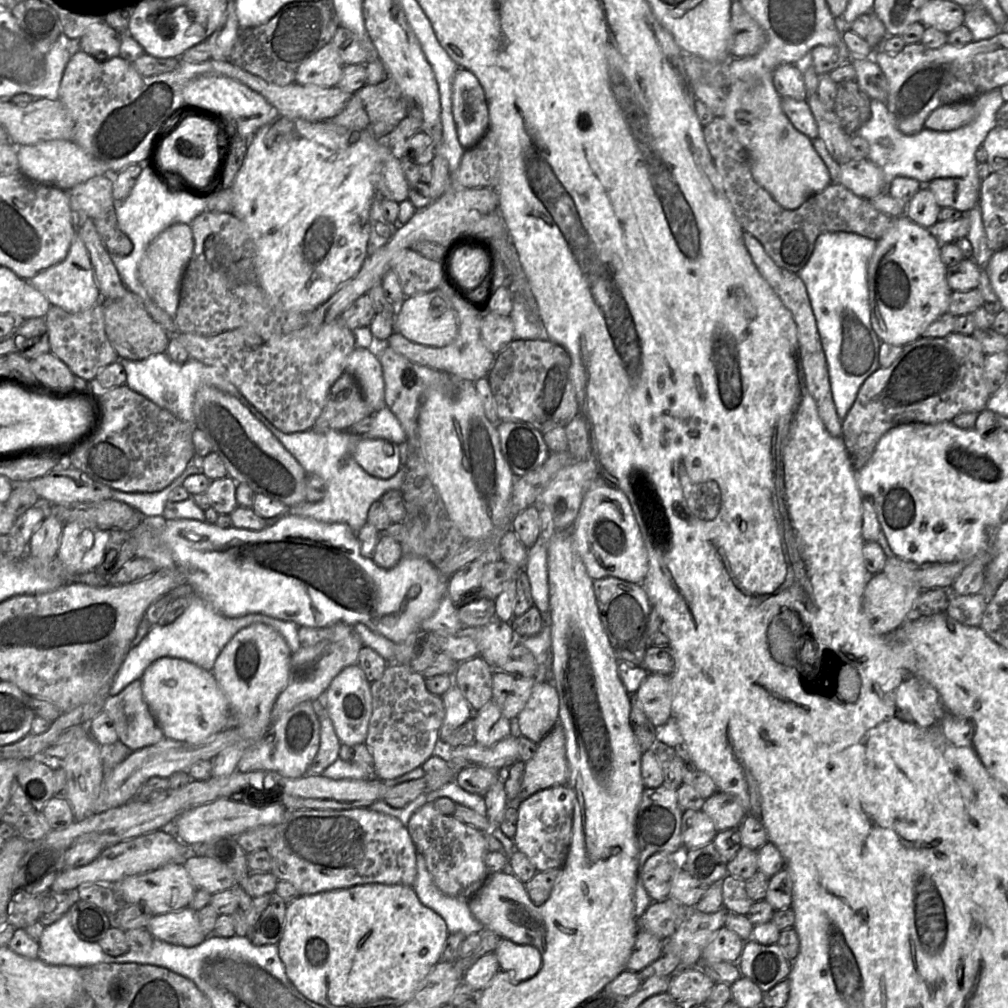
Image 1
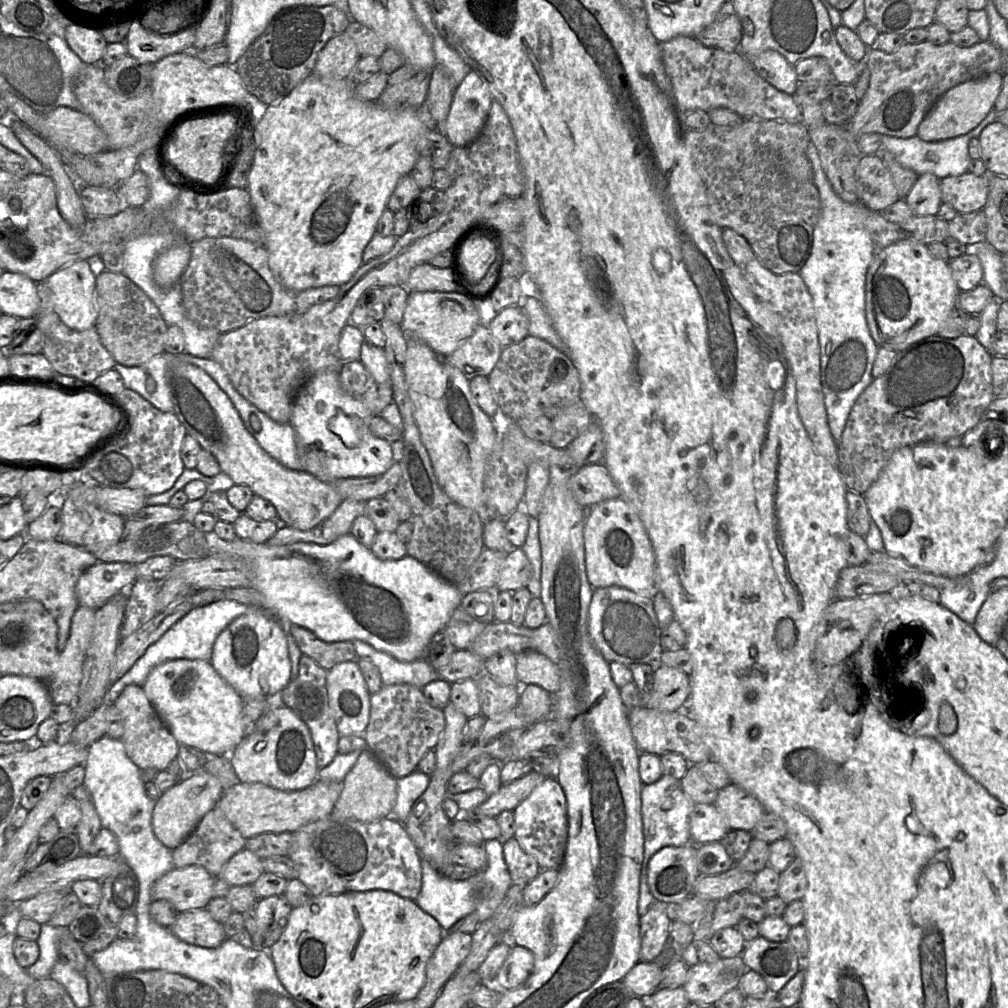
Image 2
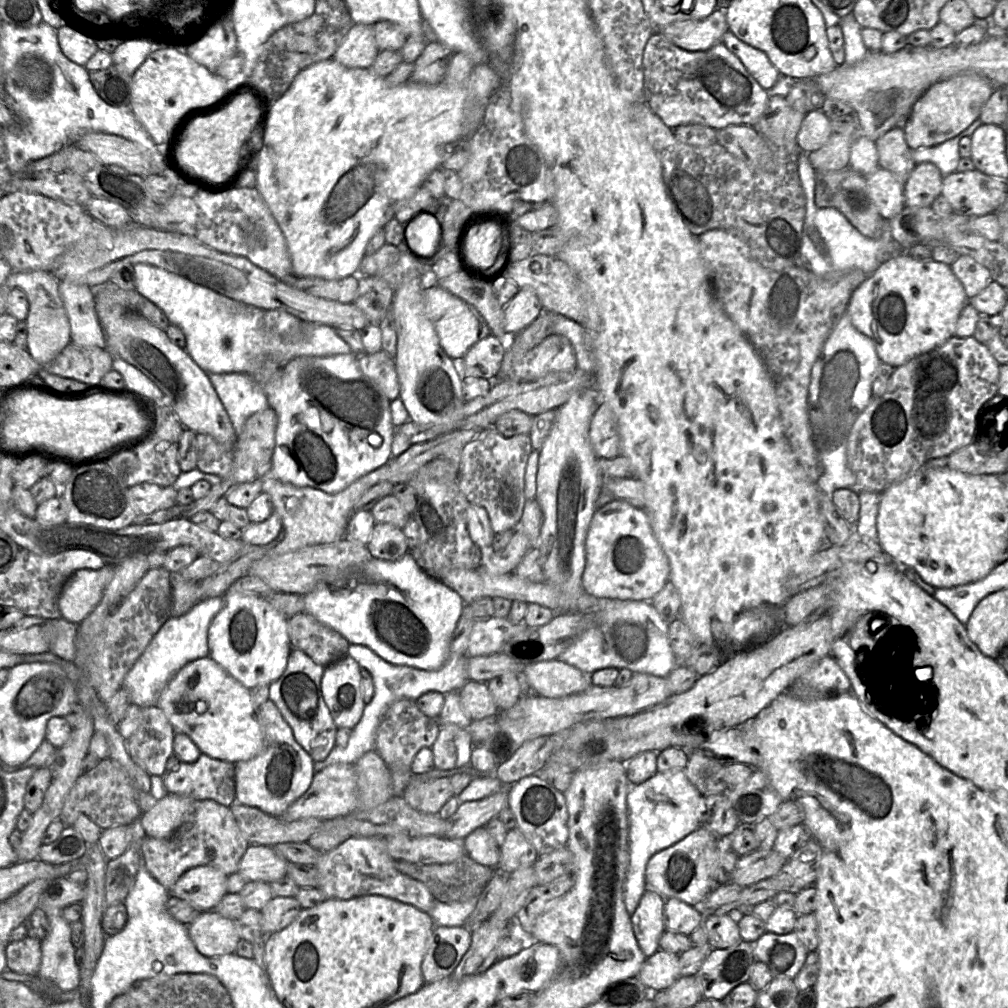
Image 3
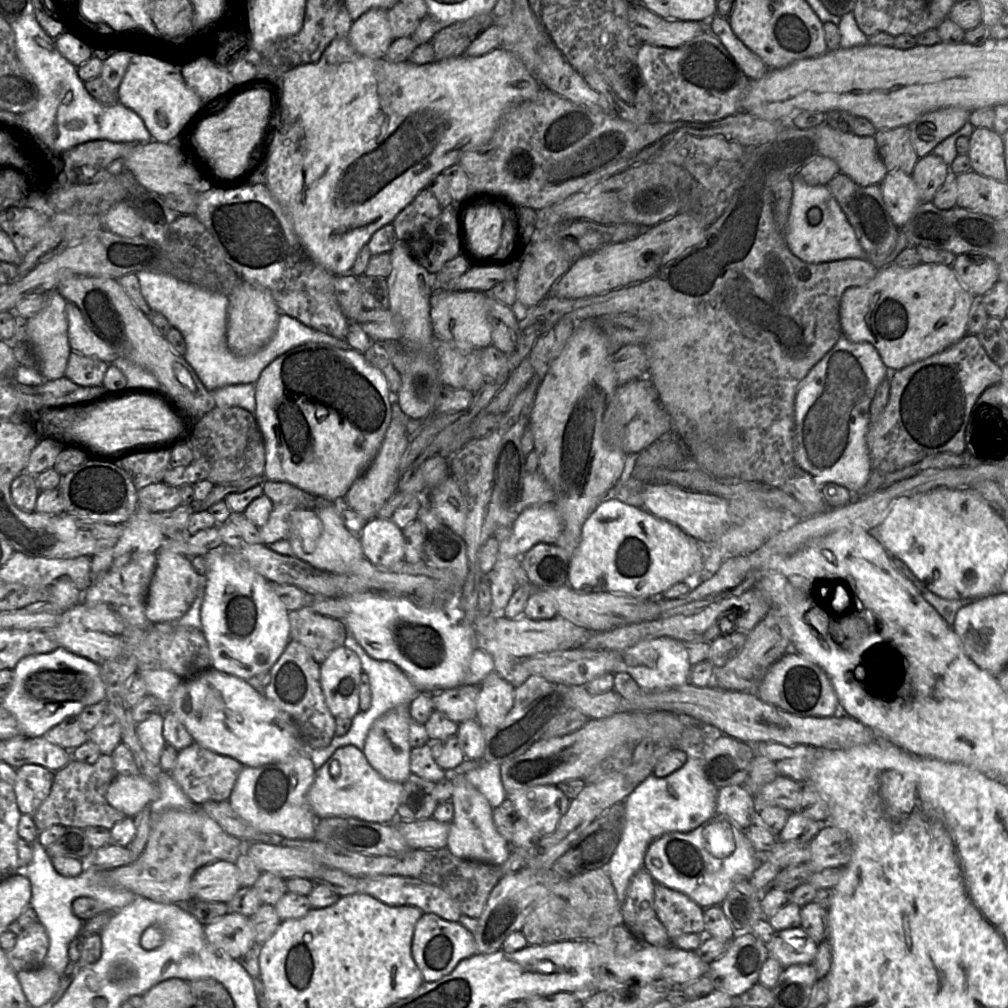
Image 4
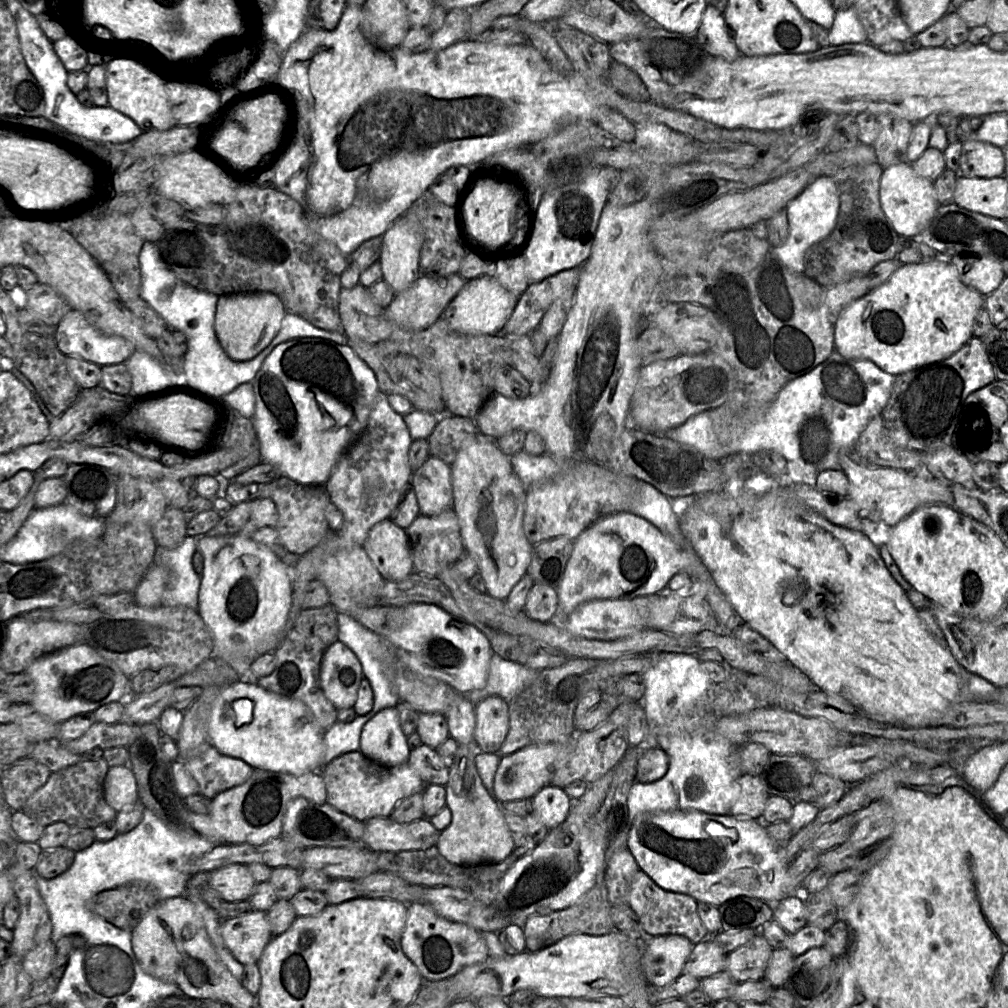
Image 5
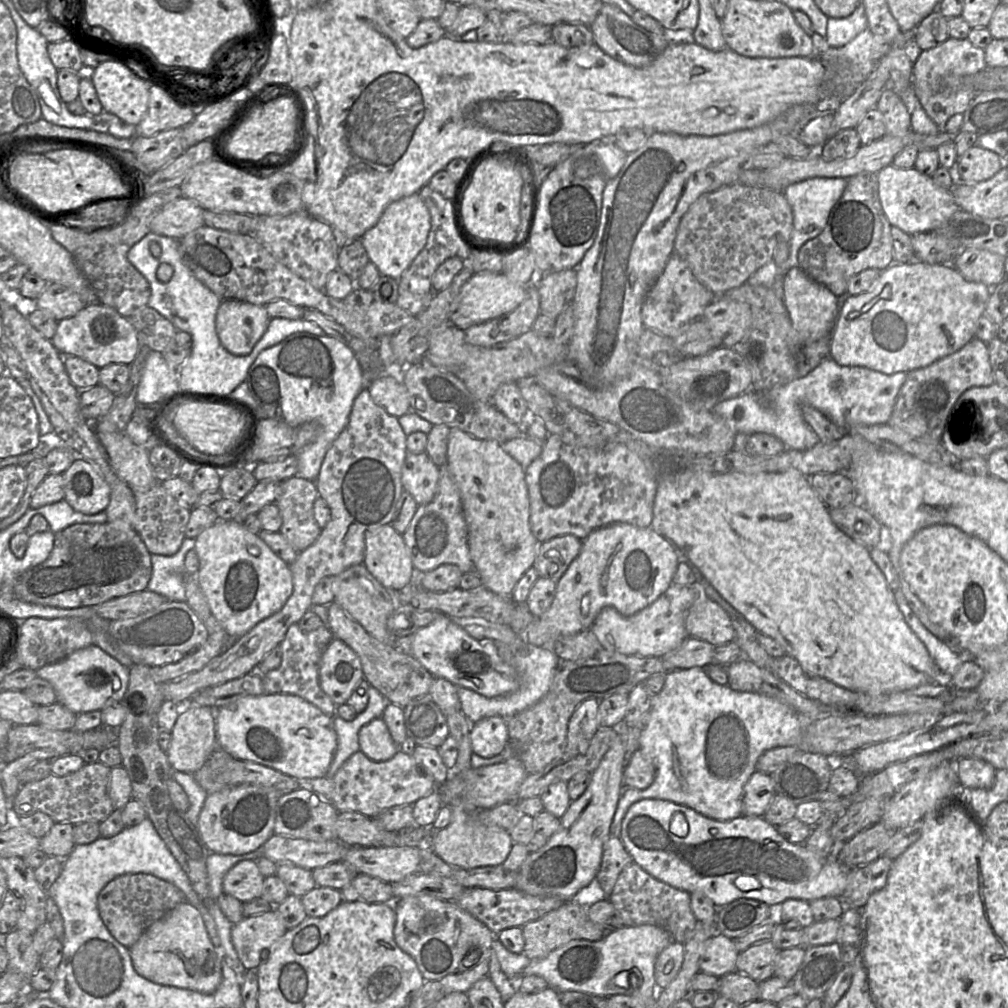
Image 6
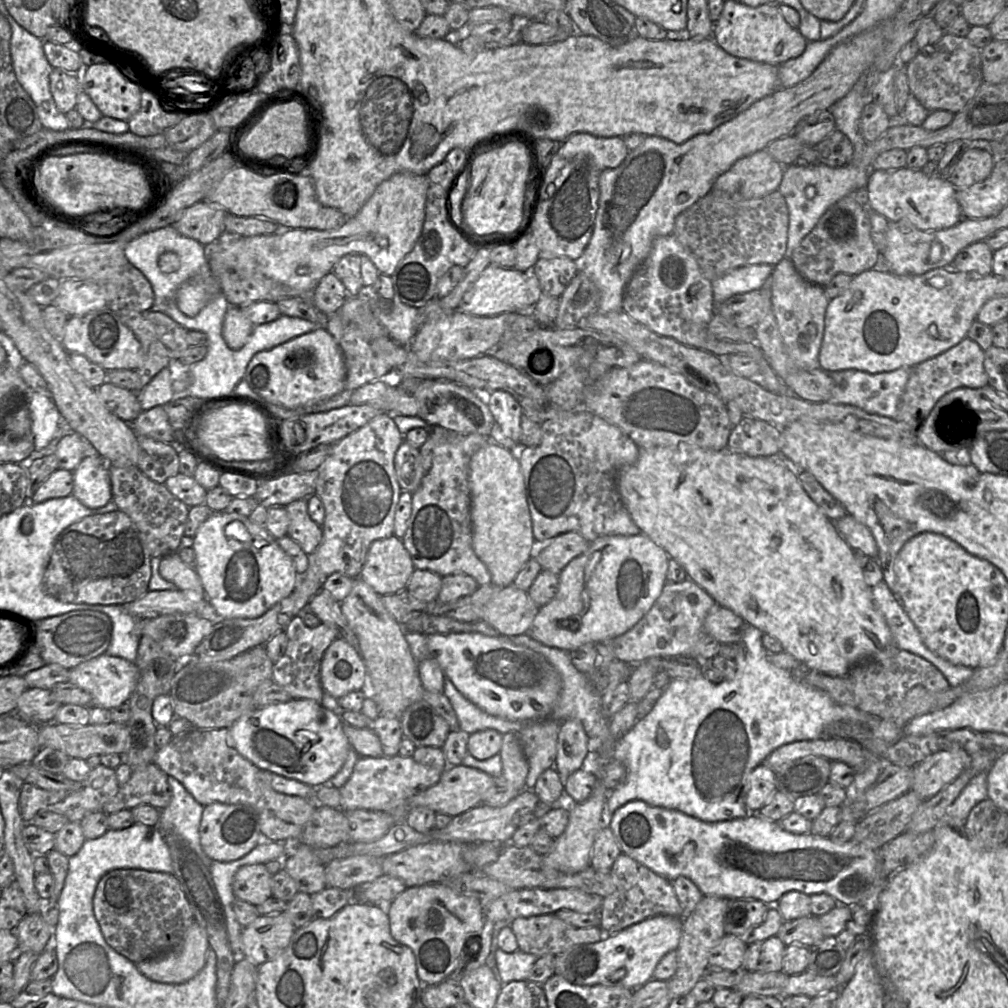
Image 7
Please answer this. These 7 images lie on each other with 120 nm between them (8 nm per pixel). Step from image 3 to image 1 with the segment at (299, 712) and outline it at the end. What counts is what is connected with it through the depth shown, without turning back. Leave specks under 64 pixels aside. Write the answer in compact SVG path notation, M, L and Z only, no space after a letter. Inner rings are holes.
M322 699L312 702L320 725L320 745L313 761L304 776L321 775L339 758L341 743L335 733L333 723L325 709Z

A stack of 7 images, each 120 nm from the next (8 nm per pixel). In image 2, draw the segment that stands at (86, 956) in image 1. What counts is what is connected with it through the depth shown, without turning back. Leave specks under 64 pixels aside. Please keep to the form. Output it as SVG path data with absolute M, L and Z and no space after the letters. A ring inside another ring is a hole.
M41 924L41 931L36 940L39 946L37 961L27 968L28 974L36 979L49 977L55 963L60 959L58 941L63 935L71 935L66 927L54 927Z

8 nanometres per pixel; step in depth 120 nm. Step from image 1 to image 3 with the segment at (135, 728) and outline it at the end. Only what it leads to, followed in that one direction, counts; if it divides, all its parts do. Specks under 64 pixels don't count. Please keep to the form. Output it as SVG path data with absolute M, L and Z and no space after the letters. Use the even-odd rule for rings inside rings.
M158 706L143 707L138 729L126 739L126 749L139 767L149 775L163 776L166 773L166 762L173 752L174 729L165 713Z

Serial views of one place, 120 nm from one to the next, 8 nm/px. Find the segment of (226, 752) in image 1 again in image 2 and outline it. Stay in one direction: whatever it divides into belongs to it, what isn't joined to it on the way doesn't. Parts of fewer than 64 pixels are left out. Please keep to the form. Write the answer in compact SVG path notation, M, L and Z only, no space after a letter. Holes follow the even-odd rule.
M250 610L234 619L216 638L210 660L217 673L243 697L270 698L291 680L286 633L282 627ZM197 771L191 777L162 792L152 813L152 828L156 838L164 846L175 849L194 831L206 813L217 805L222 794L219 779L205 771Z

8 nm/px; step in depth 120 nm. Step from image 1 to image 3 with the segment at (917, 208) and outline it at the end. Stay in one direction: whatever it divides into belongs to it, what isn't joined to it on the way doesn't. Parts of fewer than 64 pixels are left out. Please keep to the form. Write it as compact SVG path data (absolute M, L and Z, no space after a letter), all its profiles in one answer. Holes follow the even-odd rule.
M931 162L916 165L904 185L906 205L910 207L931 207L942 194L944 174Z

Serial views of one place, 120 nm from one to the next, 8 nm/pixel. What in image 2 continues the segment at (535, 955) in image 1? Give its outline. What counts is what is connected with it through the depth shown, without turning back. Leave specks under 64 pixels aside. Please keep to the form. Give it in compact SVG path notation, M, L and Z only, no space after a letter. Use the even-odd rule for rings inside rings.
M512 945L511 951L505 959L502 967L493 979L491 985L485 985L491 990L502 991L515 988L527 980L534 967L534 957L532 952L518 945Z

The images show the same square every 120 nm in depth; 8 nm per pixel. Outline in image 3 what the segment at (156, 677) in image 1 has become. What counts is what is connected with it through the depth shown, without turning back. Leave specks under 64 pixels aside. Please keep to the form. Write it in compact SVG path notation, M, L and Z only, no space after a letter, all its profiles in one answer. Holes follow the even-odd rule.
M209 656L195 659L183 666L161 692L157 706L165 713L174 732L186 734L202 753L212 758L235 764L255 757L263 749L264 735L256 716L257 708L250 698L250 690Z

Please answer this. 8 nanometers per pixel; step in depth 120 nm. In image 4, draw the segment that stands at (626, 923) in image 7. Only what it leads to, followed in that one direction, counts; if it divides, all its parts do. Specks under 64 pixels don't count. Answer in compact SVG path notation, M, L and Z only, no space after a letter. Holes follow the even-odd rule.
M656 882L654 911L671 940L687 933L705 935L704 909L685 894Z

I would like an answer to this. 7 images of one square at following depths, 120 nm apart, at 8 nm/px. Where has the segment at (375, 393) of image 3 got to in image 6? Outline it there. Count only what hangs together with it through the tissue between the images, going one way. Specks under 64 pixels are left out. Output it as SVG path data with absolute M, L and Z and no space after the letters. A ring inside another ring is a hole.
M308 332L295 333L263 350L249 368L245 382L251 396L257 402L256 411L263 419L275 419L292 427L307 422L316 422L319 425L318 437L296 454L298 459L296 476L315 481L327 451L349 422L355 398L366 387L364 371L352 349L332 336Z

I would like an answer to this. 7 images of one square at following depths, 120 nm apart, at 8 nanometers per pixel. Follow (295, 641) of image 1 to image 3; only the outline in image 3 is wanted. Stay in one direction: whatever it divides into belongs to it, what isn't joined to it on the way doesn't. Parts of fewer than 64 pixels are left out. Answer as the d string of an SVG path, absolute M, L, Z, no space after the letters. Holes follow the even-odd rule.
M211 597L197 603L187 614L170 617L155 634L143 654L125 676L122 687L133 704L157 706L159 696L171 678L187 663L209 656L208 628L223 606L222 597Z

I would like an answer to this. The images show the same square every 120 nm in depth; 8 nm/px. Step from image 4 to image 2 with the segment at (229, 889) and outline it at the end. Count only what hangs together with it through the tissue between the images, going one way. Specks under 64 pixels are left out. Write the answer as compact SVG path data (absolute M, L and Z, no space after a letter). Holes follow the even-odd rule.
M201 866L173 868L152 886L153 900L167 900L177 913L206 908L213 899L214 875Z

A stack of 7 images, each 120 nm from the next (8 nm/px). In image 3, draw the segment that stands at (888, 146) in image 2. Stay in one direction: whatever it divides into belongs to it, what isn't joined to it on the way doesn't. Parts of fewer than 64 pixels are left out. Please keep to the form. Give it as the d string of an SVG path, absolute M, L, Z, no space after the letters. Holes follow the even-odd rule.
M978 118L966 130L952 139L934 147L912 150L912 157L916 164L931 162L935 164L944 175L952 174L956 172L961 159L959 152L960 140L963 137L971 137L981 125L983 125L983 123Z

